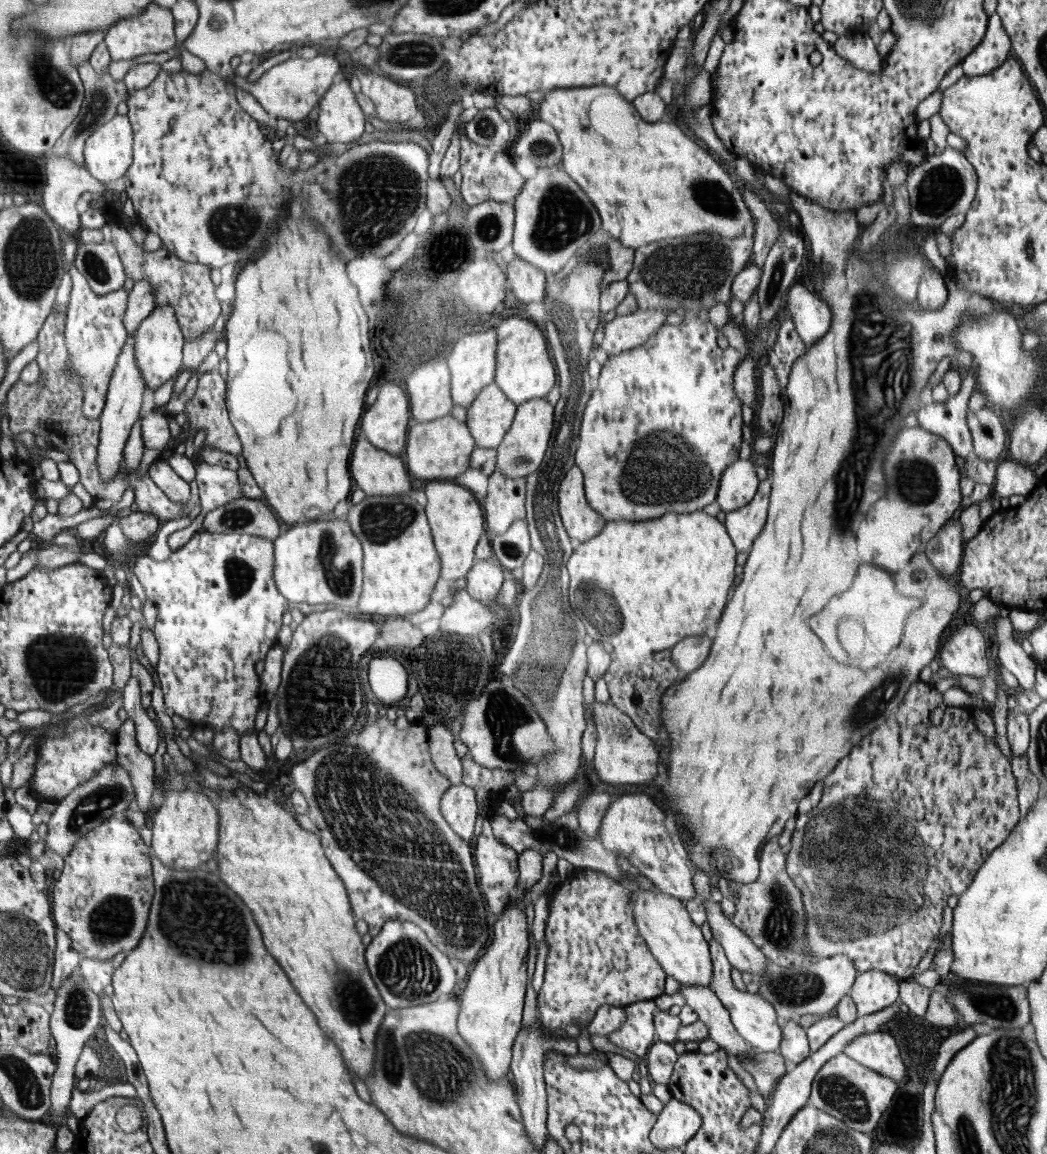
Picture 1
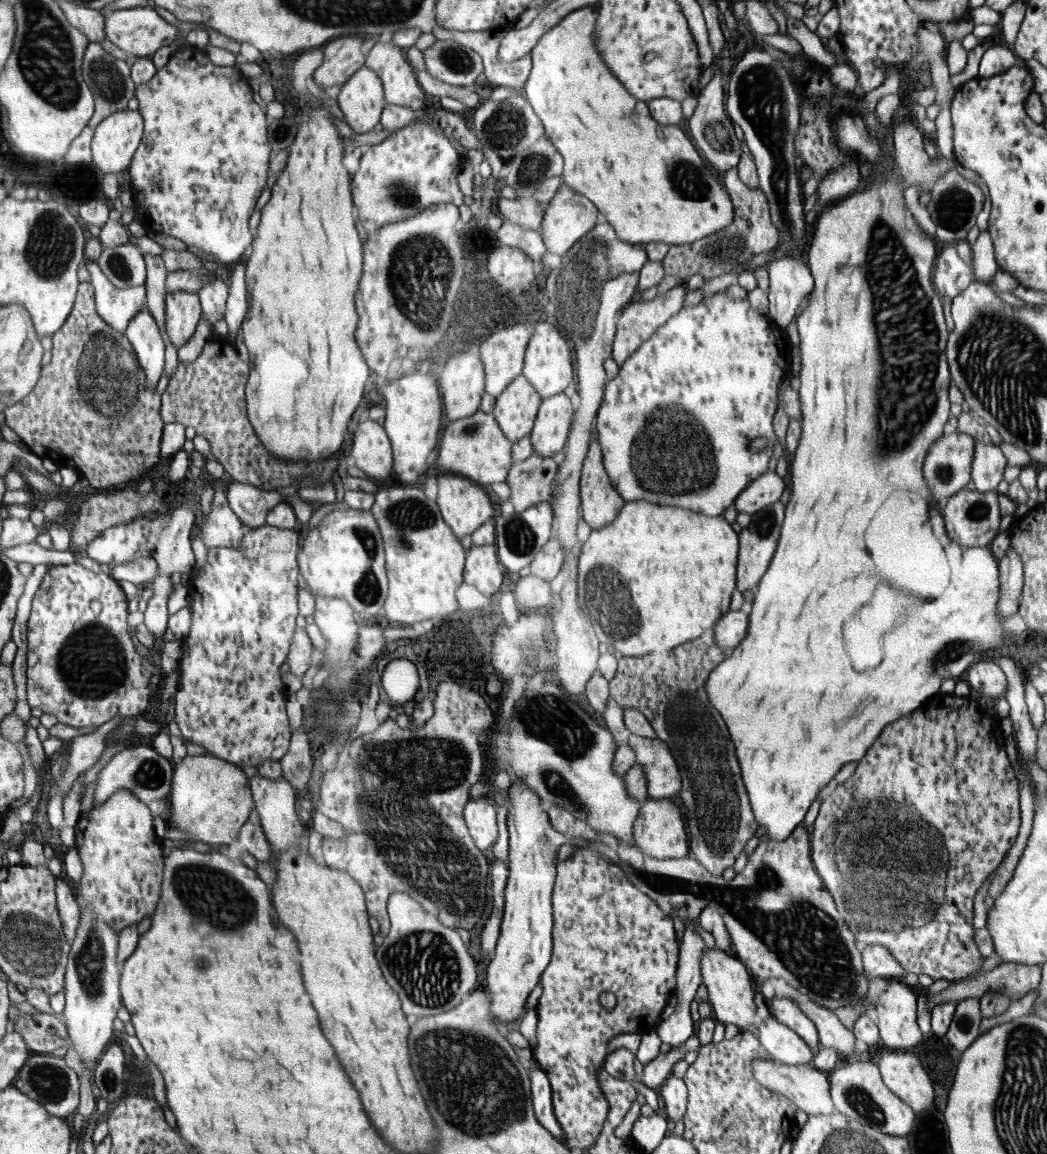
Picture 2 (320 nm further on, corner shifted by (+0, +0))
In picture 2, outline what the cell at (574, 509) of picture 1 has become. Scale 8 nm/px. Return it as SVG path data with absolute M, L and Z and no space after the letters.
M592 440L591 451L587 452L579 489L582 517L592 530L612 523L626 503L608 476L603 450L597 440Z

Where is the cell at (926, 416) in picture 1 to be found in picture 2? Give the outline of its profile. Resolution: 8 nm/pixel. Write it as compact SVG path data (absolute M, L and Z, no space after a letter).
M974 440L975 455L972 461L971 479L974 488L980 492L996 489L1004 478L1007 458L1002 449L994 444L984 444Z

